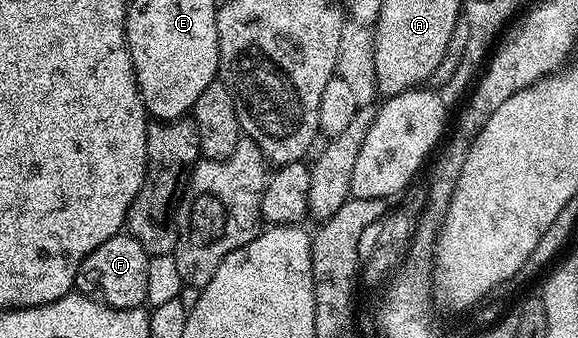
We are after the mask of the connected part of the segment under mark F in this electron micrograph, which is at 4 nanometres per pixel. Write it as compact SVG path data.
M120 234L109 238L109 242L101 242L93 254L81 262L77 270L75 288L78 295L90 296L100 300L110 308L141 308L147 304L148 271L151 257L137 242L137 238Z

